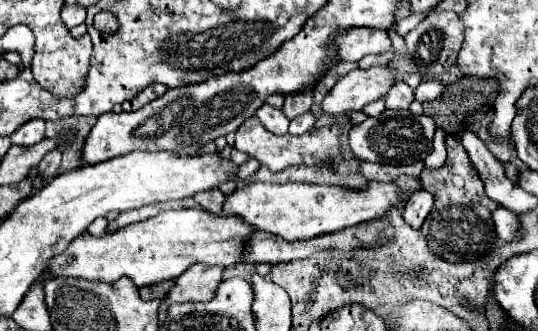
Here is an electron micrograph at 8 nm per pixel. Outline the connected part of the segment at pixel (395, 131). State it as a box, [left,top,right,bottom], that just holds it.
[347,110,435,162]

